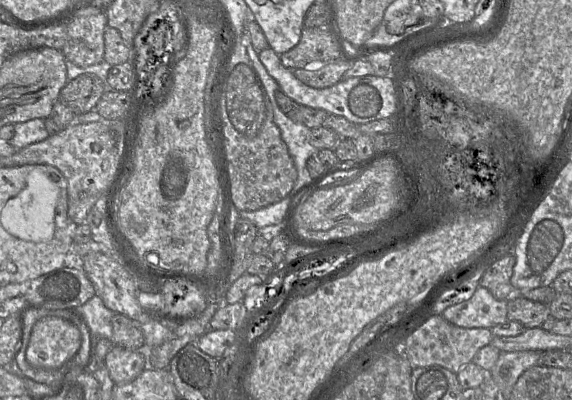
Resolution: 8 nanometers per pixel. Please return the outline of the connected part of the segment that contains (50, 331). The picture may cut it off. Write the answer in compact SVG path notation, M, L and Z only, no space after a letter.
M47 316L32 328L26 360L35 368L57 369L76 355L80 345L81 334L74 324Z

